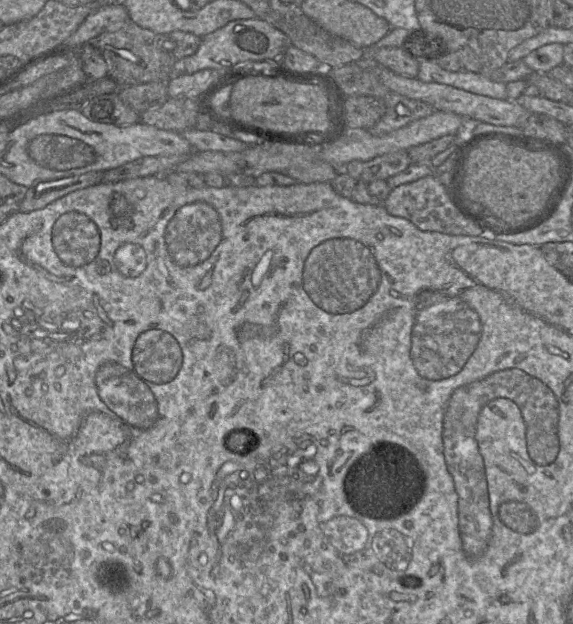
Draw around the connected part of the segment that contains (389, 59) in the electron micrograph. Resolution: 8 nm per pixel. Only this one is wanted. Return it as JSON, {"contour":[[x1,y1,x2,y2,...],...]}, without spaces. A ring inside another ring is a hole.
{"contour":[[382,47,370,55,378,64,408,78,417,78,419,62,403,47]]}

